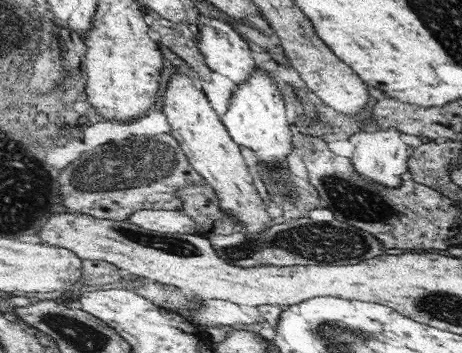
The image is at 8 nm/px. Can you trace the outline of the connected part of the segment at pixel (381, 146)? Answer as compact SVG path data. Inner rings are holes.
M394 127L354 133L349 137L349 141L355 147L351 158L354 169L378 185L392 187L392 189L400 187L403 184L401 175L407 171L407 163L411 155L411 147L402 140L401 134L402 131Z

